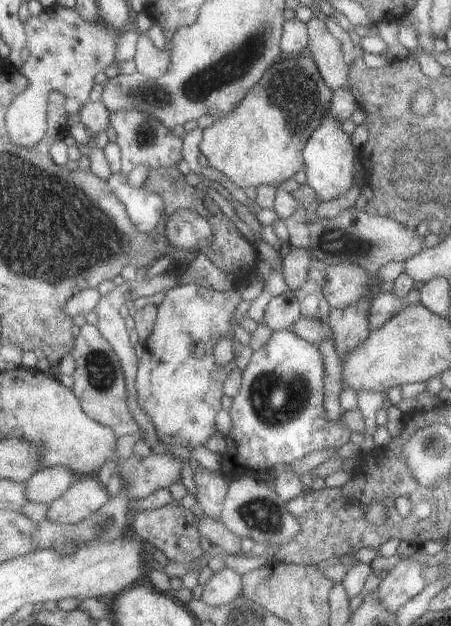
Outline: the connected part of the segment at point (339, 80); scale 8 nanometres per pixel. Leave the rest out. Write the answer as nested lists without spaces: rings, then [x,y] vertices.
[[[313,16],[304,24],[308,35],[306,47],[325,87],[331,90],[345,89],[348,67],[341,43],[326,28],[324,19]]]

